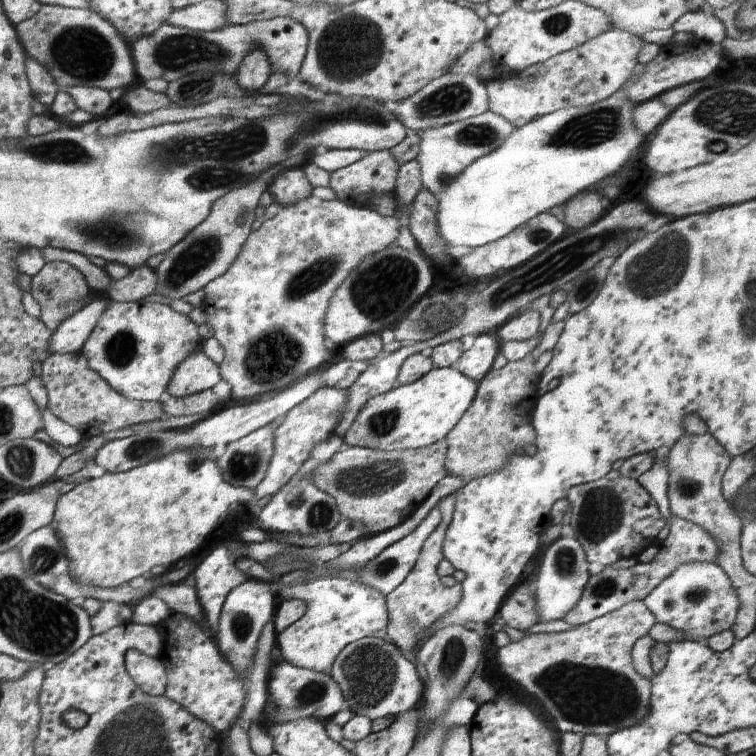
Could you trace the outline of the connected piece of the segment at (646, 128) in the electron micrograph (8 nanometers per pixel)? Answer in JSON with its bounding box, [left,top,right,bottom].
[632,97,672,138]

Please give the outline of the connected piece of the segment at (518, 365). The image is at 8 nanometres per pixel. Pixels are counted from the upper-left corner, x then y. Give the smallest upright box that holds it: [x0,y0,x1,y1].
[445,350,552,480]

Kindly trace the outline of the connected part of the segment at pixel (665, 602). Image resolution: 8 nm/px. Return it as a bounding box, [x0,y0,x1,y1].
[643,562,740,641]

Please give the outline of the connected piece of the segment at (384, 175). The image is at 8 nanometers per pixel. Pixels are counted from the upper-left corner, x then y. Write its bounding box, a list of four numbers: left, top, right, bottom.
[329,150,400,209]

